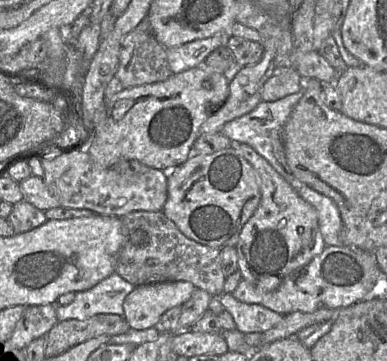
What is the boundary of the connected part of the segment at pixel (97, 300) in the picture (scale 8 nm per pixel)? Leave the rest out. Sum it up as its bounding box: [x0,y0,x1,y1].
[56,272,136,321]

